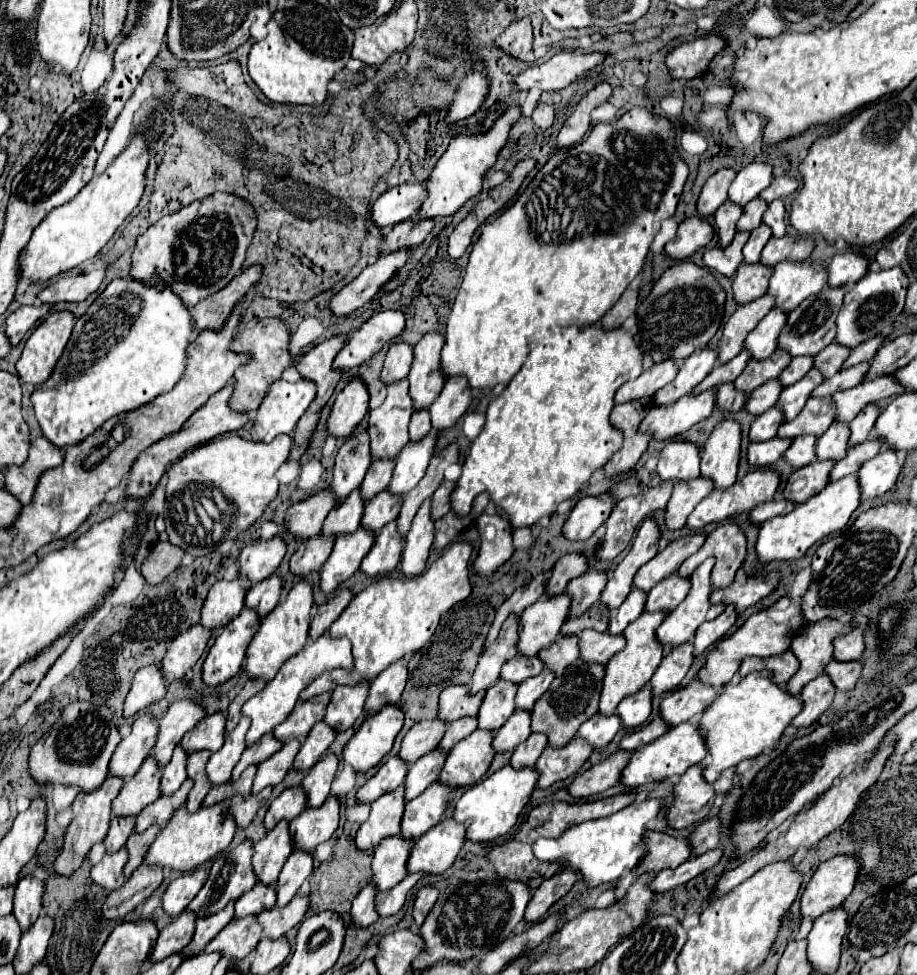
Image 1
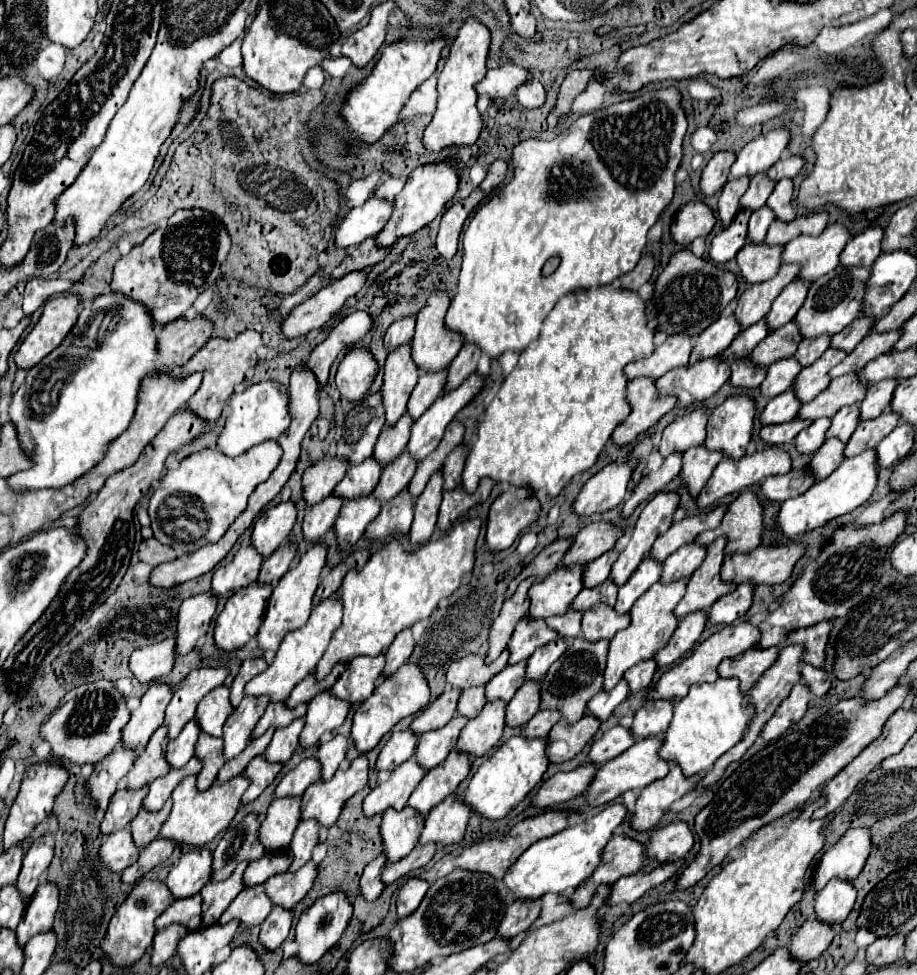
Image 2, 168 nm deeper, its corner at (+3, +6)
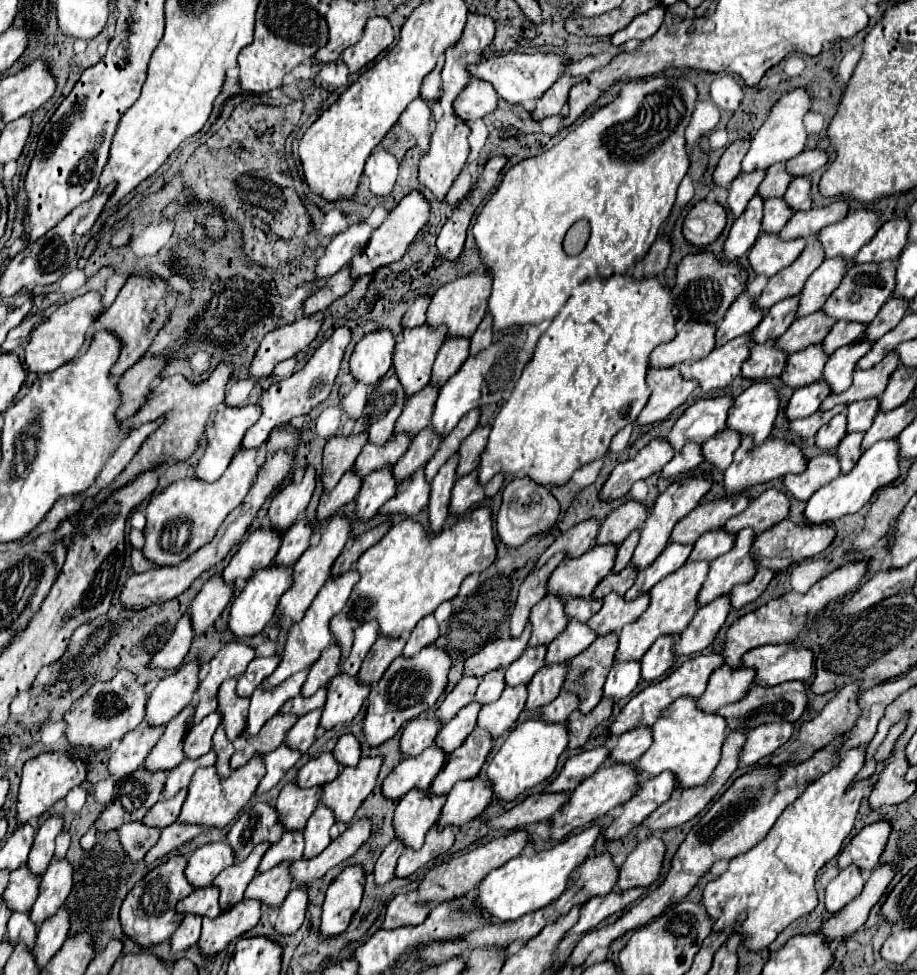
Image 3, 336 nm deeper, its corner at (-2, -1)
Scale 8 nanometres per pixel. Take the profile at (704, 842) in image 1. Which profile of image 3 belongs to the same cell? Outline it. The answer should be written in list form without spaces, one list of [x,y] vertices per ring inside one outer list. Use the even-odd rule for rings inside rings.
[[[649,836],[647,840],[639,842],[619,870],[617,890],[651,886],[663,874],[665,850],[665,842],[657,836]]]

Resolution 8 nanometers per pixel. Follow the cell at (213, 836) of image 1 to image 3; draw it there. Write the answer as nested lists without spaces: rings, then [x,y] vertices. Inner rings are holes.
[[[255,756],[245,766],[237,768],[237,772],[231,772],[229,778],[219,778],[215,768],[199,768],[189,784],[187,800],[183,804],[183,810],[179,814],[181,824],[199,824],[203,828],[225,828],[229,822],[235,820],[239,810],[249,802],[249,798],[255,794],[261,778],[265,776],[265,764],[261,756]]]

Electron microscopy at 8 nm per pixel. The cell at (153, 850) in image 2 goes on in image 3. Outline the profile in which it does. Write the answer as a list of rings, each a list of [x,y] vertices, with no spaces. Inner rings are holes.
[[[175,822],[175,824],[171,824],[171,826],[163,828],[163,830],[161,830],[161,836],[159,836],[159,840],[157,840],[157,844],[151,848],[151,852],[145,856],[143,862],[145,862],[147,866],[151,866],[155,860],[159,860],[159,858],[171,854],[173,850],[181,848],[183,844],[191,842],[201,830],[203,830],[203,828],[187,826],[187,824],[179,824],[179,822]]]

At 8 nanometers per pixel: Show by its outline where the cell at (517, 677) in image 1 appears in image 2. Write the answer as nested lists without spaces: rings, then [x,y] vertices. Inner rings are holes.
[[[524,615],[516,629],[514,635],[508,643],[510,649],[510,663],[528,659],[540,645],[546,645],[548,641],[556,639],[558,633],[546,625],[544,619],[534,619],[530,615]]]

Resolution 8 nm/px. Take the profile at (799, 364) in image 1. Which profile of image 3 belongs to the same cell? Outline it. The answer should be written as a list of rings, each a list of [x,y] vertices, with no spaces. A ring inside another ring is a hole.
[[[837,322],[831,330],[829,330],[829,334],[825,336],[825,340],[823,340],[823,350],[825,350],[825,354],[827,356],[831,356],[837,348],[841,348],[841,346],[847,346],[847,344],[851,344],[851,342],[857,342],[859,338],[861,338],[861,334],[865,332],[865,324],[851,324],[851,322]]]

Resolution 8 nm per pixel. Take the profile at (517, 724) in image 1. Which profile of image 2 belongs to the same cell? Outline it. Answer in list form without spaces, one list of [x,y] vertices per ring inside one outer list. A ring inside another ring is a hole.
[[[526,681],[508,703],[506,725],[518,727],[526,725],[528,719],[540,709],[540,681]]]

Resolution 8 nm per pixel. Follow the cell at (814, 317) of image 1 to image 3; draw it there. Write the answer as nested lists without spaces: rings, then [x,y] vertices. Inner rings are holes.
[[[881,262],[881,264],[861,264],[861,266],[851,266],[841,284],[833,290],[833,294],[827,298],[823,304],[821,312],[827,316],[833,316],[835,320],[845,320],[845,322],[859,322],[859,324],[869,324],[883,302],[893,294],[895,288],[895,266],[897,262]]]

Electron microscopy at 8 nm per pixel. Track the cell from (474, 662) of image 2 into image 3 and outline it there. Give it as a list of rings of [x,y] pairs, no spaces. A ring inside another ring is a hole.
[[[527,624],[519,638],[507,638],[487,644],[483,650],[479,650],[469,660],[465,660],[465,676],[481,678],[491,670],[507,668],[525,652],[529,636],[531,636],[531,626]]]

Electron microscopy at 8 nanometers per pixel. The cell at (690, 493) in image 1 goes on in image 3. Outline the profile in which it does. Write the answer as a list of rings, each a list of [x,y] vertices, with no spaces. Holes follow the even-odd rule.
[[[723,430],[713,440],[707,440],[705,444],[701,444],[701,454],[705,462],[713,464],[719,470],[725,470],[731,464],[731,456],[737,450],[739,442],[741,442],[741,436],[737,432]]]

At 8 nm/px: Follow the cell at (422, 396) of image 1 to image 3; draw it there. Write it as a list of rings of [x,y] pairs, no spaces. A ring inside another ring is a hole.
[[[473,272],[465,278],[457,278],[445,286],[441,286],[431,298],[431,304],[427,310],[427,324],[431,328],[445,326],[449,338],[451,336],[471,338],[473,332],[477,330],[477,324],[481,324],[481,320],[485,318],[489,292],[491,292],[491,280],[485,272]]]

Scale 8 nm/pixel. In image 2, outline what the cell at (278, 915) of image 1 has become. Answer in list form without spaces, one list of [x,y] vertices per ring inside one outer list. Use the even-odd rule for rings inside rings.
[[[312,859],[306,865],[302,865],[302,869],[298,869],[296,873],[292,871],[278,873],[266,881],[268,897],[272,899],[274,905],[292,909],[310,891],[316,875],[318,865]]]

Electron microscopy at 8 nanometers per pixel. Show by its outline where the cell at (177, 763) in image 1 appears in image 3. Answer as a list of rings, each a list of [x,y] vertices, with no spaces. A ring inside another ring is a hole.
[[[211,712],[209,716],[205,716],[205,720],[201,720],[197,726],[193,726],[183,742],[183,752],[187,758],[195,760],[201,758],[203,754],[207,754],[213,748],[211,736],[215,734],[217,726],[221,722],[219,712]]]

